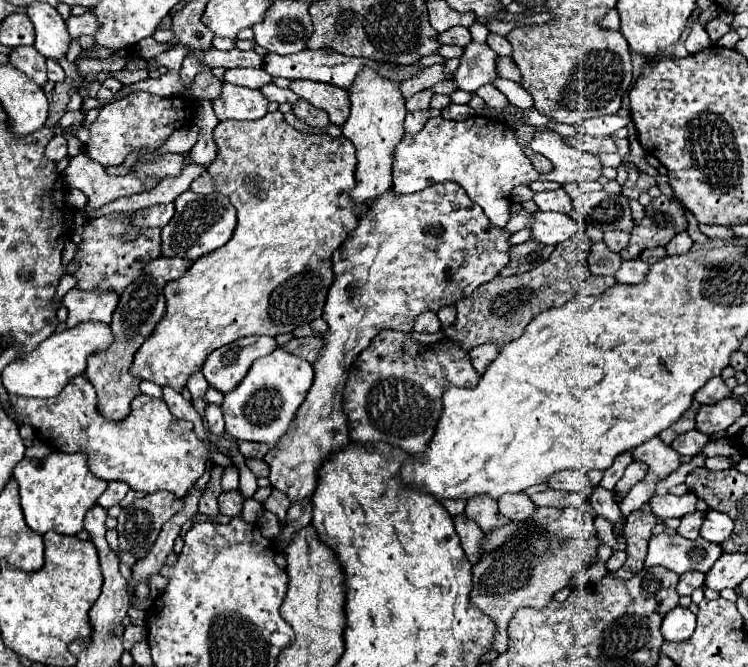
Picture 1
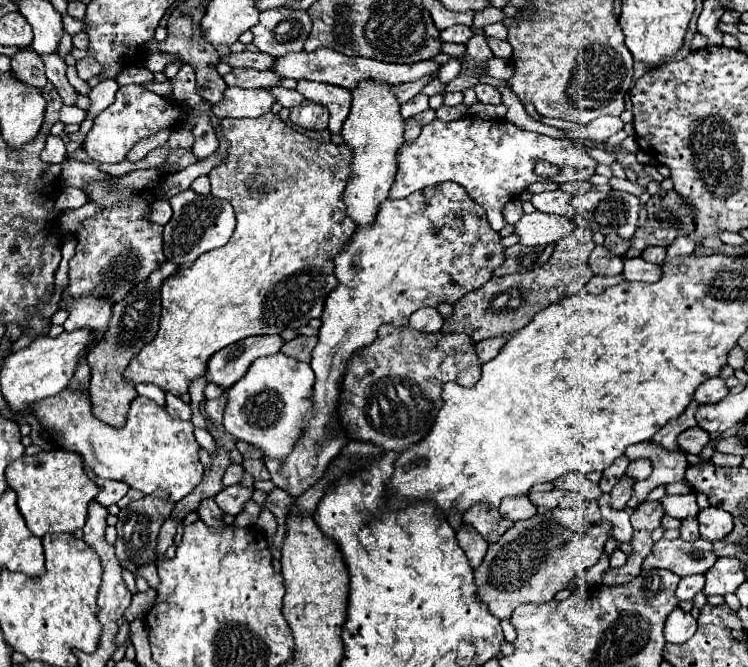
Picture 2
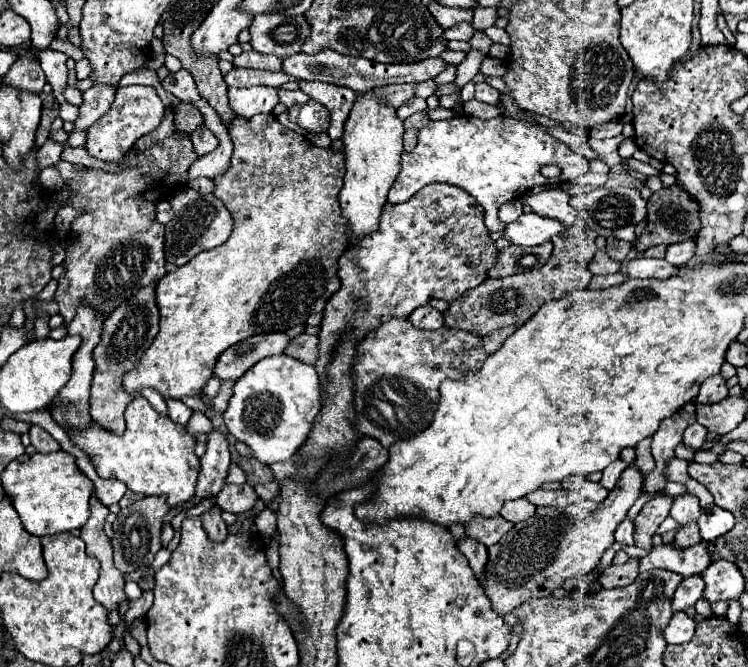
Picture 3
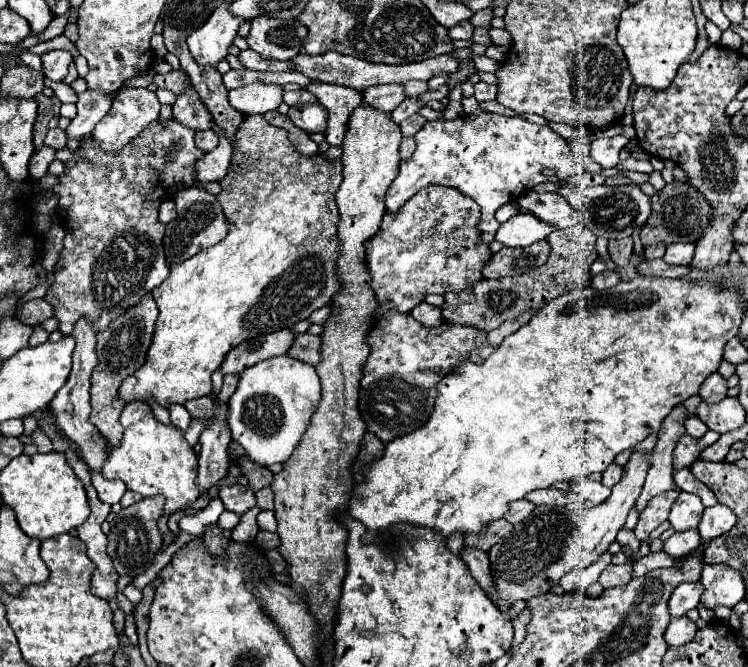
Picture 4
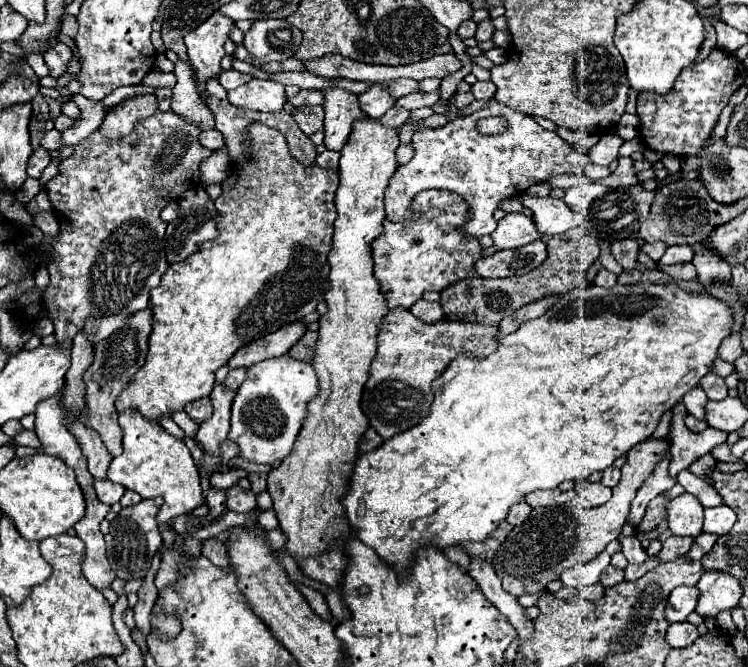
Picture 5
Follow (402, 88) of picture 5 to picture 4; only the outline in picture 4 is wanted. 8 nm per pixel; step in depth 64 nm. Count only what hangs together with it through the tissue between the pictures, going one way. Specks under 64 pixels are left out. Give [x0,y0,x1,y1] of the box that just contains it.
[404,80,428,96]

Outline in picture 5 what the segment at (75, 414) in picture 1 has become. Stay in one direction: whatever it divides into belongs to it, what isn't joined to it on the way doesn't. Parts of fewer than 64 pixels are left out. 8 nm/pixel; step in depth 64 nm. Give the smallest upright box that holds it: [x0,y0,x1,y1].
[106,410,204,524]

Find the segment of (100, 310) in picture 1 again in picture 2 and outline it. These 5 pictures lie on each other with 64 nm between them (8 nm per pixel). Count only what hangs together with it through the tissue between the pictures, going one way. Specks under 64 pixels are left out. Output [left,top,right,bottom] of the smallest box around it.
[60,296,114,334]

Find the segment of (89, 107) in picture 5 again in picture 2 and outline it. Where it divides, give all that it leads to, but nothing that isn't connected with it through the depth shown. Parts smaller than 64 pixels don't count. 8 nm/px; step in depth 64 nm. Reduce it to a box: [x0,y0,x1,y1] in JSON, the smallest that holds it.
[86,80,118,116]

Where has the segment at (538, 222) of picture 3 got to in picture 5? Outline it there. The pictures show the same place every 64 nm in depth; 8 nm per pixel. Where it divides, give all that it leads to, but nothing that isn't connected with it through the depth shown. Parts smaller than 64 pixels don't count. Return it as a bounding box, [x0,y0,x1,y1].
[494,212,544,250]

